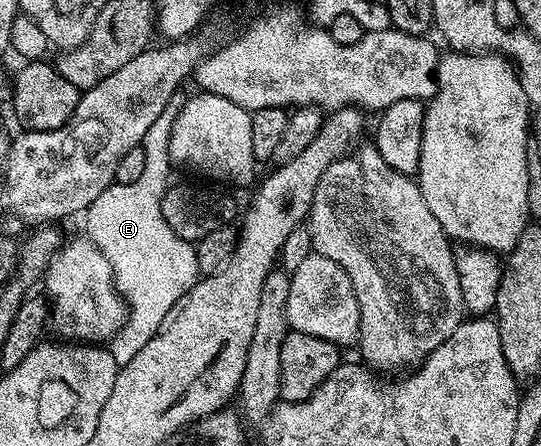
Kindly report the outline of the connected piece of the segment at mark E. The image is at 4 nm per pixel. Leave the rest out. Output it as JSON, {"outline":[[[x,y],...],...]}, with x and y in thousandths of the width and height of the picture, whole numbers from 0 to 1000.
{"outline":[[[268,379],[255,404],[229,415],[203,415],[172,455],[161,466],[157,493],[161,493],[159,529],[168,543],[201,581],[201,599],[213,619],[213,650],[235,682],[235,720],[220,735],[216,751],[207,756],[201,780],[209,805],[218,818],[238,814],[283,751],[290,751],[290,733],[298,733],[298,715],[312,706],[312,688],[335,670],[360,641],[364,605],[360,599],[360,549],[351,540],[320,527],[320,509],[305,500],[298,482],[298,446],[312,419],[320,397],[320,379]]]}

